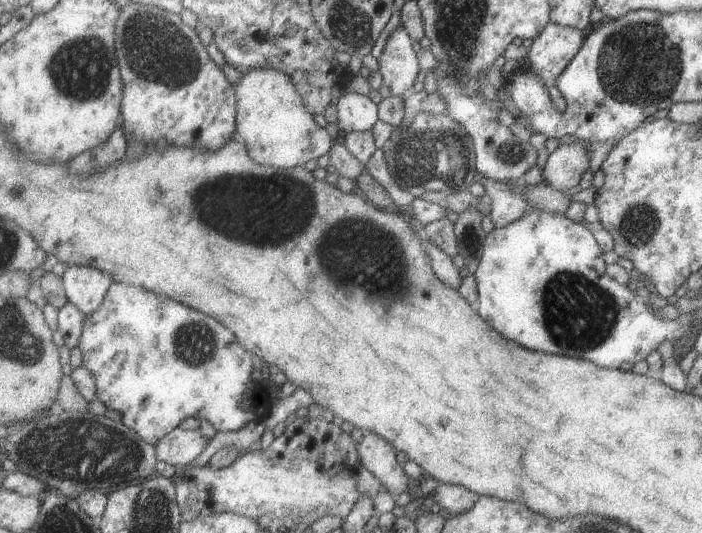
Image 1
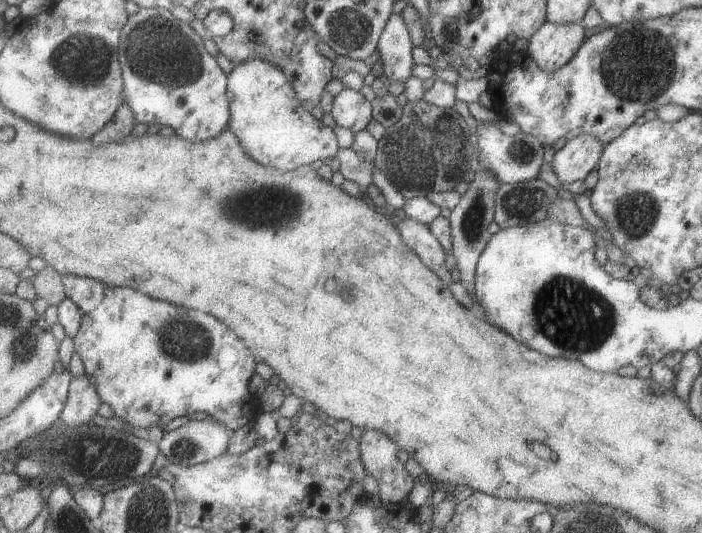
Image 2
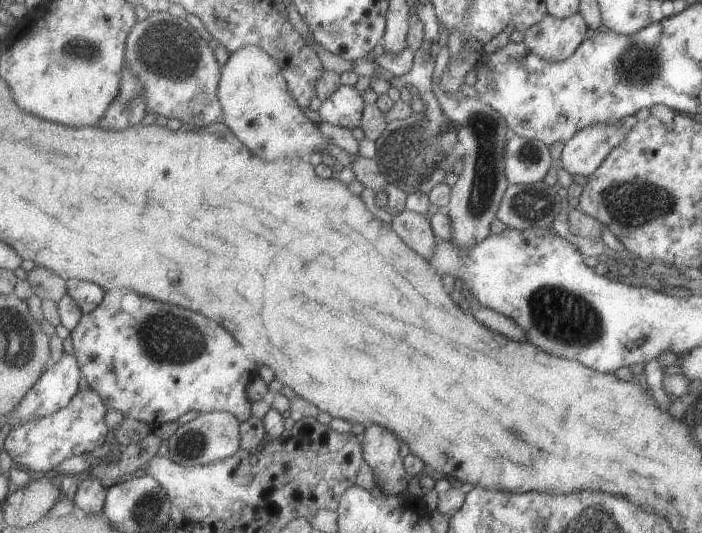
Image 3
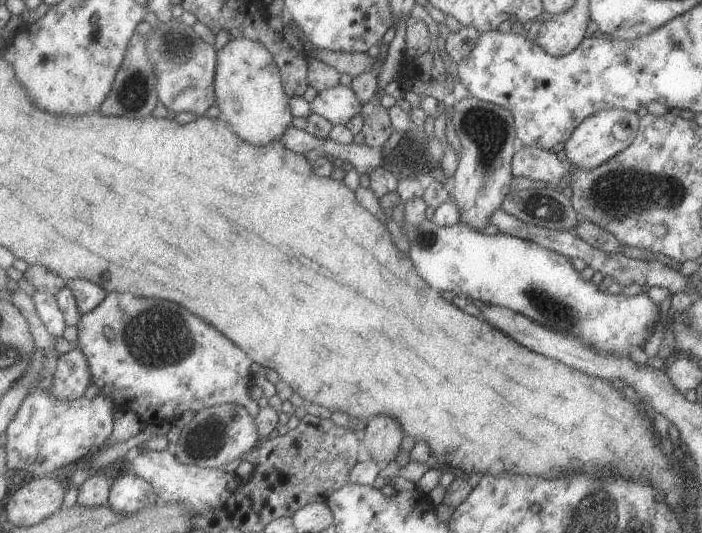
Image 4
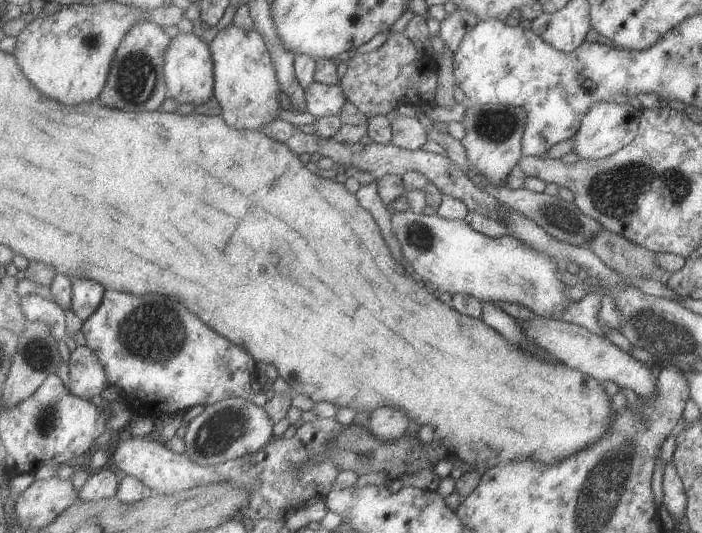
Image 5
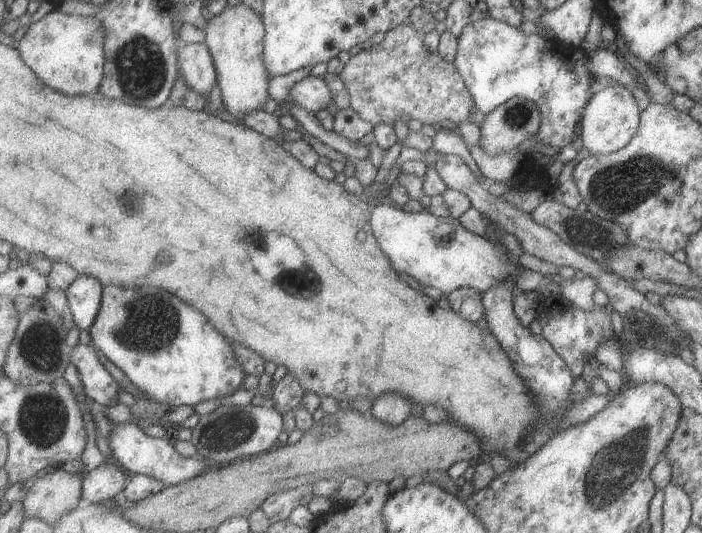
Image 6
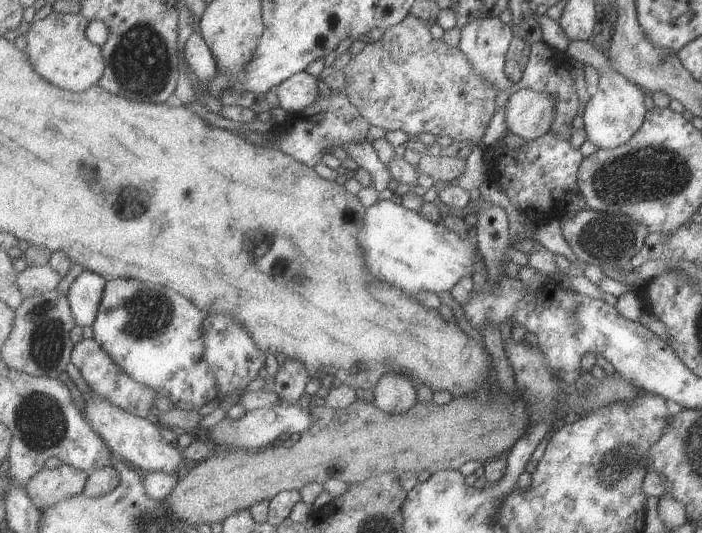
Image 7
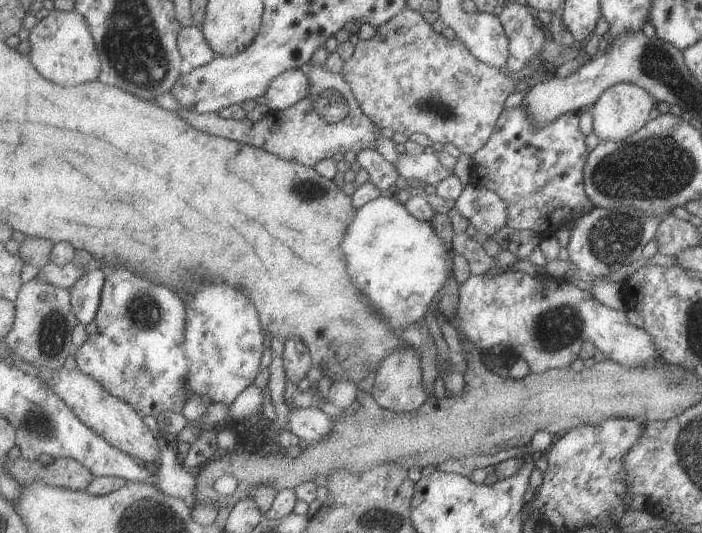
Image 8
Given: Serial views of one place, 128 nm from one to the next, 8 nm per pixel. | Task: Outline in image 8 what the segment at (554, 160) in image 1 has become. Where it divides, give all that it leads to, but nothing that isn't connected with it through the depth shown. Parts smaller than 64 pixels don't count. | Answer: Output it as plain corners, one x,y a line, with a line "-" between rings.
615,83
605,88
597,100
589,106
592,116
592,132
599,140
623,140
639,130
655,113
655,101
641,87
631,83

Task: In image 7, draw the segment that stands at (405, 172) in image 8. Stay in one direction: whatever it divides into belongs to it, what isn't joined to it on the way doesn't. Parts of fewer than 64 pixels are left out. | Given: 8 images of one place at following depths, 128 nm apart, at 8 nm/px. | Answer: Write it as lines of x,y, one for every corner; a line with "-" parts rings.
422,155
420,166
417,167
421,174
427,174
433,180
443,180
443,182
453,182
455,184
459,176
465,174
467,170
467,162
465,159
458,157
429,156

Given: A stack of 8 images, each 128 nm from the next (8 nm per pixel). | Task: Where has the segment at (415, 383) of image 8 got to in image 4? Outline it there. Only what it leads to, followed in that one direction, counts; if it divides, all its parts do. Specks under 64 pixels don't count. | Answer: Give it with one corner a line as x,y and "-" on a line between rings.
385,415
370,417
367,422
362,441
365,456
375,459
382,467
393,460
397,462
406,435
400,422

